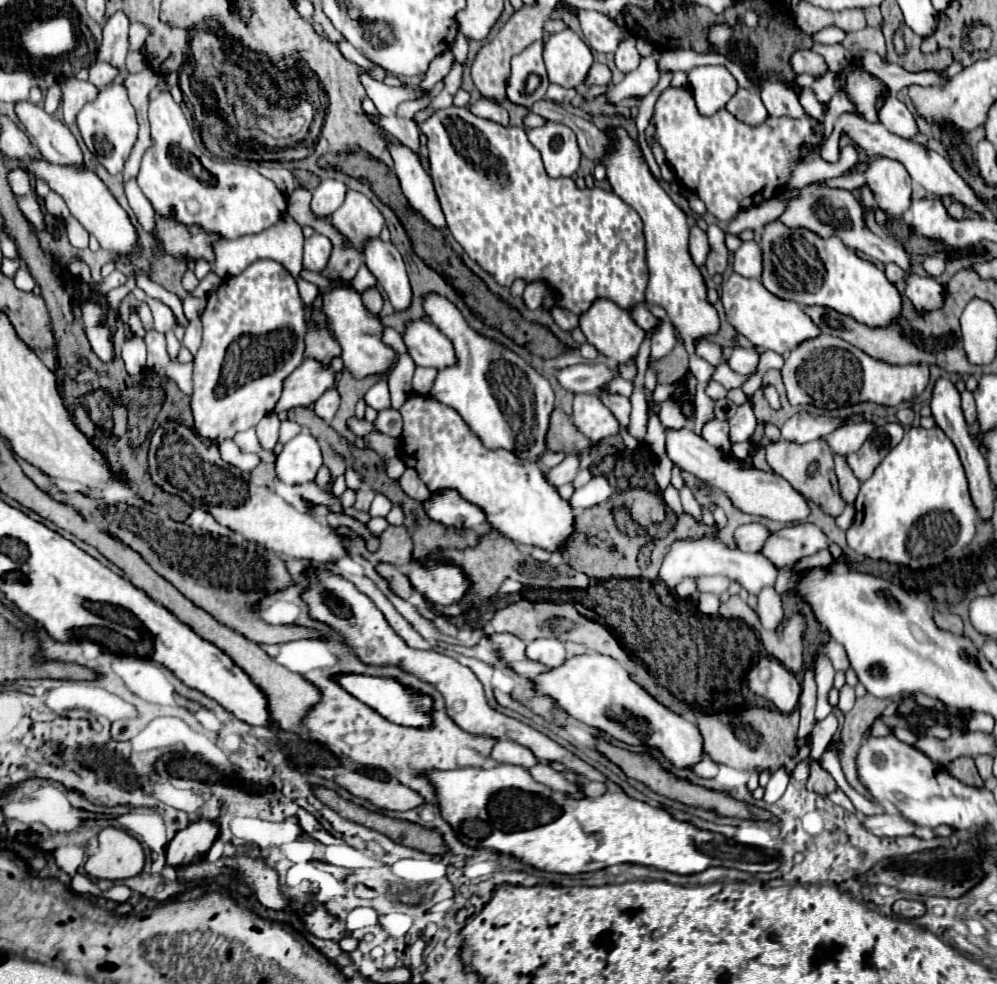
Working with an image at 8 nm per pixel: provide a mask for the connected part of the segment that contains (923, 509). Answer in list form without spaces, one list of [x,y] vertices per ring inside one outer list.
[[[910,427],[904,433],[902,441],[880,461],[872,477],[860,485],[860,493],[854,507],[856,519],[846,531],[846,541],[850,549],[864,557],[882,559],[910,569],[934,567],[950,557],[960,555],[962,549],[972,541],[978,521],[978,513],[970,501],[968,481],[958,451],[954,449],[954,443],[938,427]]]

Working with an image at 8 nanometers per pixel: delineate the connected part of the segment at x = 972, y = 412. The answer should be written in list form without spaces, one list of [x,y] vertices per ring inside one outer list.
[[[962,393],[962,413],[964,413],[964,419],[968,425],[974,425],[976,423],[976,407],[974,407],[974,397],[972,393]]]

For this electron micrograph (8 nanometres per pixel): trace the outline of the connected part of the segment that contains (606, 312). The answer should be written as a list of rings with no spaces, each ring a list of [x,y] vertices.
[[[598,299],[594,301],[594,305],[580,317],[580,329],[586,335],[586,341],[602,355],[616,359],[620,365],[628,363],[630,359],[636,359],[638,349],[646,337],[646,333],[634,323],[634,319],[630,317],[628,311],[620,309],[616,303],[608,301],[608,299]]]

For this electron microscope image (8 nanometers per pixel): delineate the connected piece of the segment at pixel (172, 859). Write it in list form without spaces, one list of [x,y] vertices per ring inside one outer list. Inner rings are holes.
[[[200,819],[188,825],[184,831],[178,831],[172,843],[168,845],[166,865],[182,867],[182,865],[198,863],[208,853],[216,837],[218,837],[218,825],[212,821]]]

